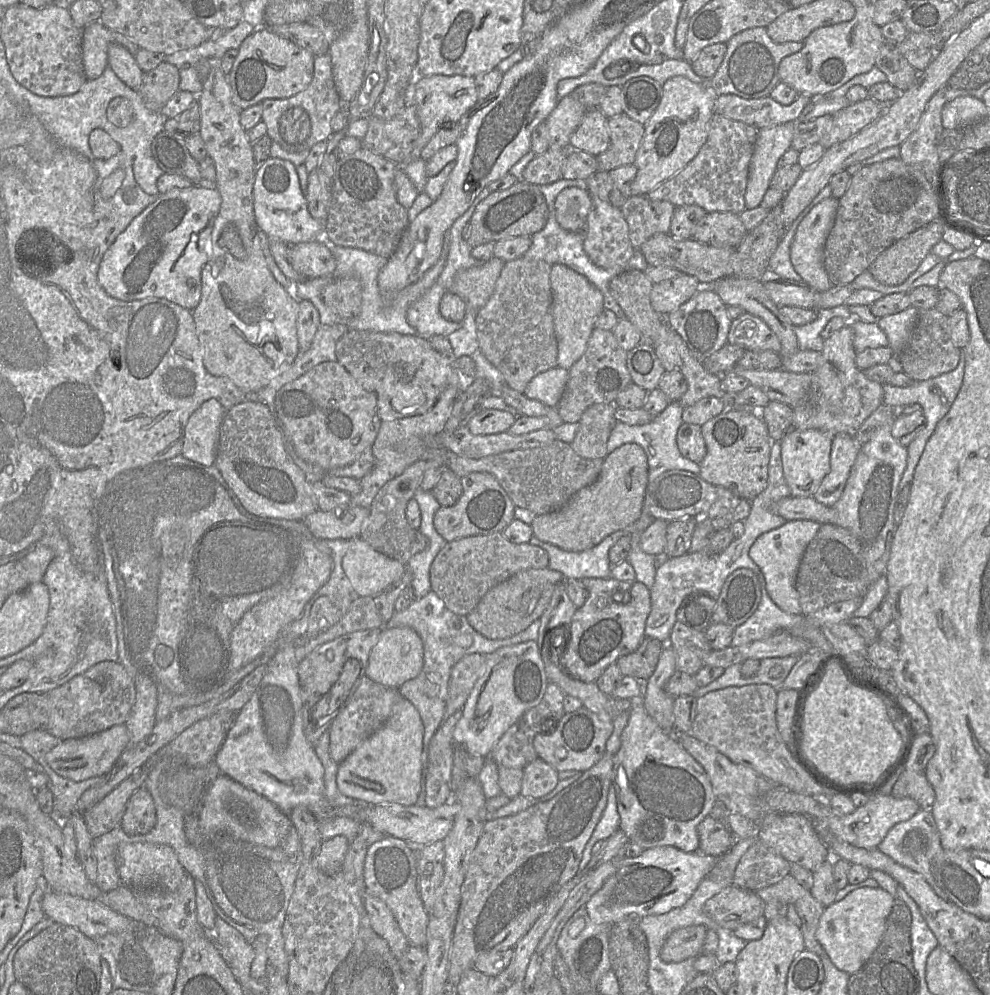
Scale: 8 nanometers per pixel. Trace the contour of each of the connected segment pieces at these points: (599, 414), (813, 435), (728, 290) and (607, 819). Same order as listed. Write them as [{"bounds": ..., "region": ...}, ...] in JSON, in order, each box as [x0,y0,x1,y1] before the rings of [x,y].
[{"bounds":[570,403,617,459],"region":[[[598,403],[589,406],[578,422],[578,430],[570,443],[573,451],[585,459],[604,459],[607,453],[607,441],[617,423],[615,403]]]},{"bounds":[779,428,834,497],"region":[[[791,428],[779,441],[786,483],[792,497],[811,497],[830,471],[830,452],[834,435],[820,430]]]},{"bounds":[711,276,799,357],"region":[[[731,276],[716,281],[711,288],[727,307],[741,307],[745,313],[763,320],[780,340],[781,357],[799,350],[794,326],[781,314],[780,306],[771,300],[763,281]]]},{"bounds":[579,786,620,872],"region":[[[610,786],[607,796],[607,804],[603,814],[597,823],[590,839],[588,840],[579,865],[579,872],[583,872],[592,859],[592,849],[599,840],[607,840],[619,829],[620,816],[618,813],[616,790]]]}]

